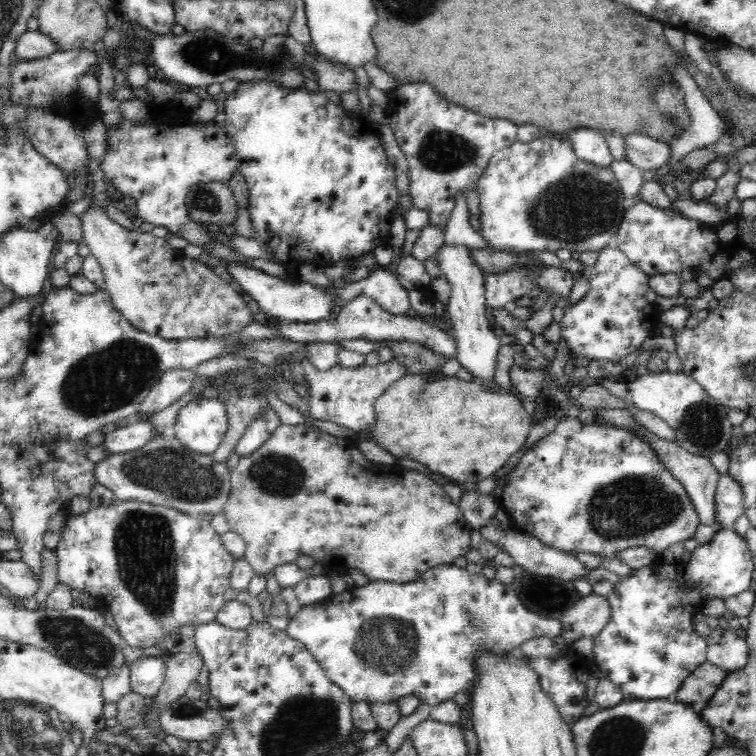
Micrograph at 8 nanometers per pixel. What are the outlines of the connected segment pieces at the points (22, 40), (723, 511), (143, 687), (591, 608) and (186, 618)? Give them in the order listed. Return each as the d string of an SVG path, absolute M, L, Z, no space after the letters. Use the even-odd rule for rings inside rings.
M26 31L18 37L13 53L18 62L34 62L51 56L56 51L54 41L40 31Z
M728 473L719 477L714 492L714 519L720 529L733 530L734 522L743 514L742 489Z
M144 655L130 665L130 689L148 701L160 690L165 680L165 660Z
M590 593L579 597L562 618L560 618L560 634L567 646L571 646L580 638L593 638L606 626L610 618L610 604L606 597Z
M115 500L109 505L90 507L90 510L82 514L70 514L61 528L61 538L54 549L58 565L57 575L59 582L69 586L71 589L76 588L79 591L88 592L95 599L99 608L106 608L110 611L110 614L114 617L114 622L116 622L117 633L122 637L125 646L140 648L142 651L151 646L158 647L166 639L174 635L180 635L180 631L184 626L190 624L198 626L214 621L216 613L225 603L224 594L231 587L229 576L236 558L224 549L221 536L218 536L209 524L210 521L202 520L198 516L195 517L167 506L156 506L136 500Z

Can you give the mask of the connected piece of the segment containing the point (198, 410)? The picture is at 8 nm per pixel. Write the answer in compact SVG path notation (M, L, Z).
M199 397L180 408L170 435L191 453L211 455L222 443L227 427L223 401Z

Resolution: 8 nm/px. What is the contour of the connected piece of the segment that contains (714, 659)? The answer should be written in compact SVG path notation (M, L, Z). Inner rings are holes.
M716 627L706 639L706 660L725 670L738 670L746 664L746 641L738 637L736 629Z

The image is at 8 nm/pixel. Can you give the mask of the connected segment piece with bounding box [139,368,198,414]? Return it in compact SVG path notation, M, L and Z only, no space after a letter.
M172 368L166 370L164 374L154 383L154 386L147 394L146 400L140 406L140 414L151 414L153 411L160 411L171 406L176 400L179 400L188 390L195 388L194 384L198 382L196 374L188 368Z

